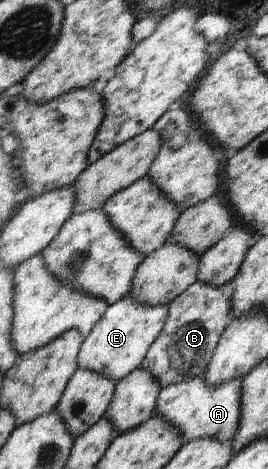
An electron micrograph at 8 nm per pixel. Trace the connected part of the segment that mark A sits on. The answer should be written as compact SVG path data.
M204 374L164 387L158 395L154 416L171 423L179 430L183 442L203 438L230 442L240 422L240 395L242 377L218 386L208 386Z

